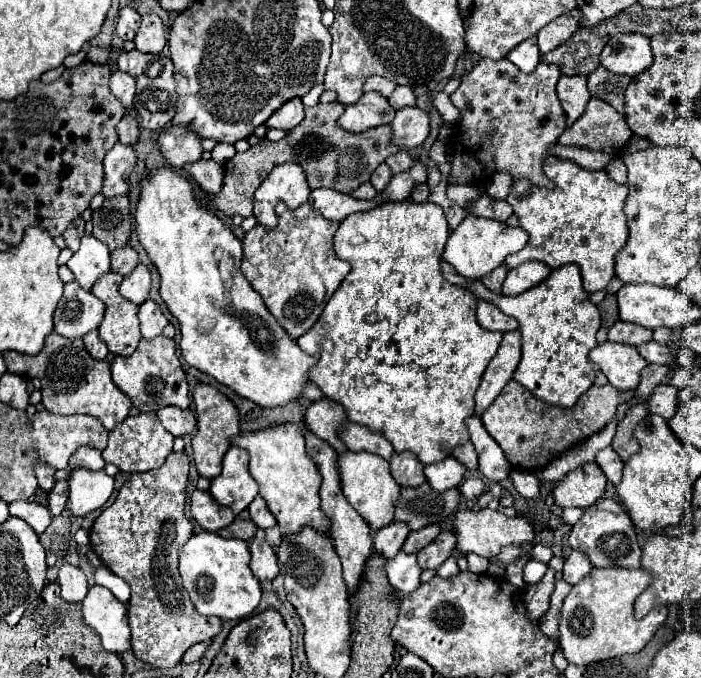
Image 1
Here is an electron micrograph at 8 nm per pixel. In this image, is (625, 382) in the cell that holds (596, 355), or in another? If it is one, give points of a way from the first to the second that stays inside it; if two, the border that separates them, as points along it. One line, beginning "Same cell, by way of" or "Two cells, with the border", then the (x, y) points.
Same cell, by way of (628, 378)

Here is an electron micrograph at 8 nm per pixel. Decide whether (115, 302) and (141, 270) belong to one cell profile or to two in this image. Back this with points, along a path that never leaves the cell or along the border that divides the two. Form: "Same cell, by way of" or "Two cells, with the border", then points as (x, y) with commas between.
Two cells, with the border (123, 277), (122, 283), (119, 287), (120, 294), (122, 294), (124, 298), (127, 298), (128, 300), (131, 300), (134, 304), (138, 305)

